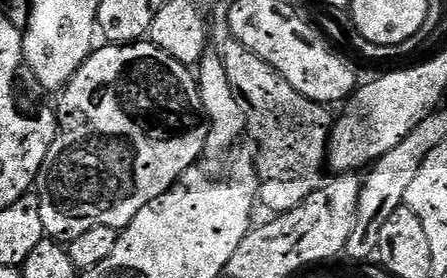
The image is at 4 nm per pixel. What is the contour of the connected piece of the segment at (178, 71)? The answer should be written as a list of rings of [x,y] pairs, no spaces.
[[[150,41],[101,47],[92,50],[58,96],[59,127],[57,123],[33,188],[39,197],[44,232],[63,245],[97,225],[128,227],[149,201],[161,197],[184,173],[192,170],[198,164],[195,162],[199,154],[205,151],[199,88],[192,68],[178,63]]]

